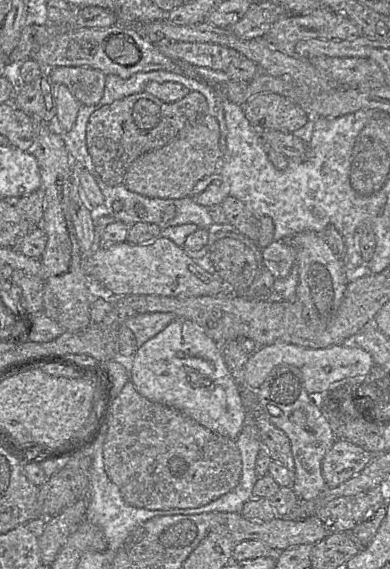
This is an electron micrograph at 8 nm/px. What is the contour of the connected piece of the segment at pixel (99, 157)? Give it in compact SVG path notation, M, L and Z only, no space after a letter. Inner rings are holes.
M195 91L172 103L141 92L92 113L87 124L87 149L103 182L113 187L123 184L128 168L137 158L173 141L187 125L206 114L207 105L205 97Z

